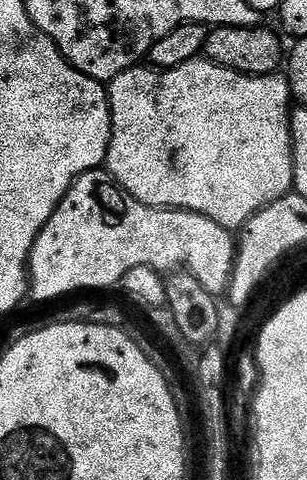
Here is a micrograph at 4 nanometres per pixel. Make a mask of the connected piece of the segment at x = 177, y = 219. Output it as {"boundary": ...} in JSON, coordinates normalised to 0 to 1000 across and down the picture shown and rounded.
{"boundary":[[[342,352],[261,365],[231,394],[218,394],[205,419],[192,419],[179,444],[166,444],[153,469],[140,469],[94,529],[94,615],[104,621],[160,631],[235,606],[378,600],[397,577],[443,556],[489,556],[528,569],[599,560],[645,581],[674,610],[720,619],[743,608],[765,538],[765,490],[749,475],[687,460],[687,452],[651,448],[642,440],[570,440],[557,431],[466,427],[358,373]]]}

